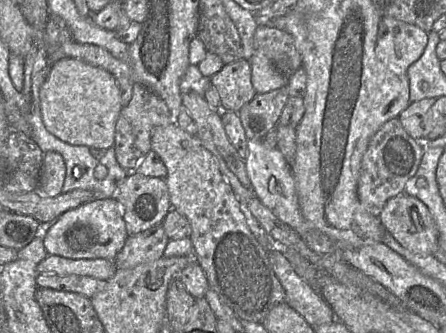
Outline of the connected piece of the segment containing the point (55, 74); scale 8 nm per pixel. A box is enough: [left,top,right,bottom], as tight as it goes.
[40,58,122,150]

